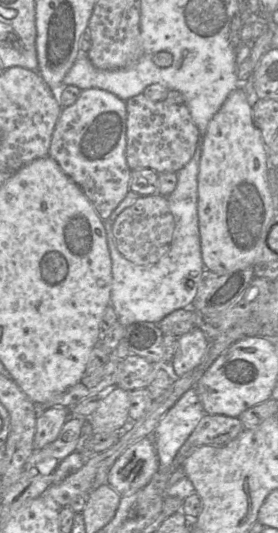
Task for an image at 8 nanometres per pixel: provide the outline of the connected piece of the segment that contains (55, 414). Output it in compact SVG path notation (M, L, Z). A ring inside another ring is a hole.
M57 406L39 412L36 421L34 449L42 449L55 441L69 419L69 410L64 406Z

